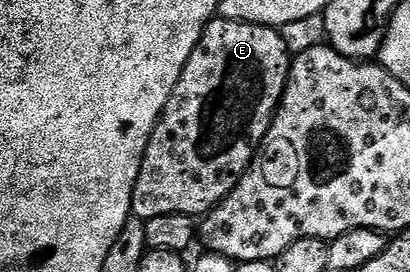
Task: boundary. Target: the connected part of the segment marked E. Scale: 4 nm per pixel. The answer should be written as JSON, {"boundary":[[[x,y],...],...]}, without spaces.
{"boundary":[[[213,18],[203,29],[199,45],[195,45],[195,53],[187,57],[187,65],[147,141],[133,190],[132,218],[144,221],[163,217],[163,213],[204,217],[218,207],[245,176],[258,149],[265,142],[265,134],[281,106],[289,80],[290,62],[289,50],[278,28]]]}

